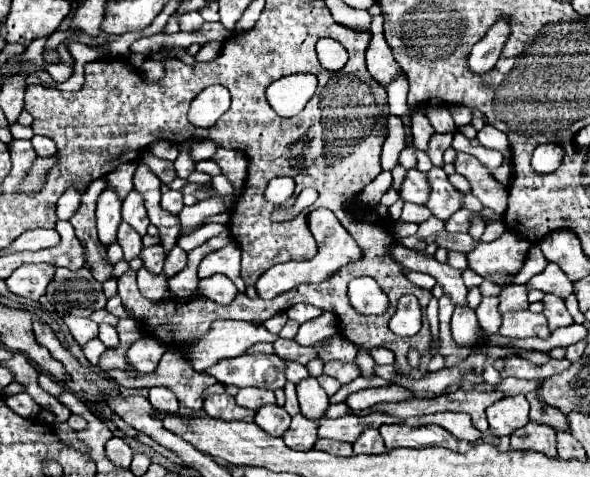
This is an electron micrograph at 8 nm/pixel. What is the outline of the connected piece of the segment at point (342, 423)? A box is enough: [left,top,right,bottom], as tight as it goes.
[319,412,405,442]

